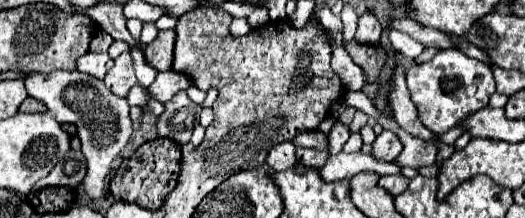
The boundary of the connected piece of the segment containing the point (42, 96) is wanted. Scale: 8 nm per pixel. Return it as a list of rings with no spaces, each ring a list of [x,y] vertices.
[[[55,70],[51,74],[29,74],[25,76],[25,86],[31,98],[43,102],[49,112],[55,116],[59,124],[75,124],[77,126],[77,138],[81,140],[81,152],[87,160],[87,174],[81,182],[85,194],[93,200],[101,198],[105,188],[105,178],[113,170],[113,160],[119,158],[119,152],[129,144],[129,138],[133,134],[133,122],[129,118],[129,102],[127,98],[119,98],[107,92],[107,86],[103,80],[81,74],[77,70],[63,72]]]

